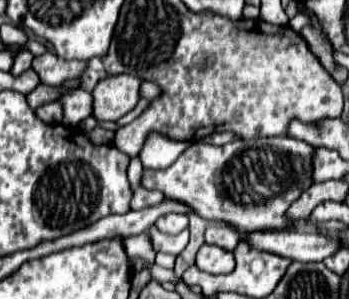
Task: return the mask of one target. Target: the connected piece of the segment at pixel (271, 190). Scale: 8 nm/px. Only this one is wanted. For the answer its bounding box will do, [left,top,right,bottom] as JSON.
[141,137,313,231]

